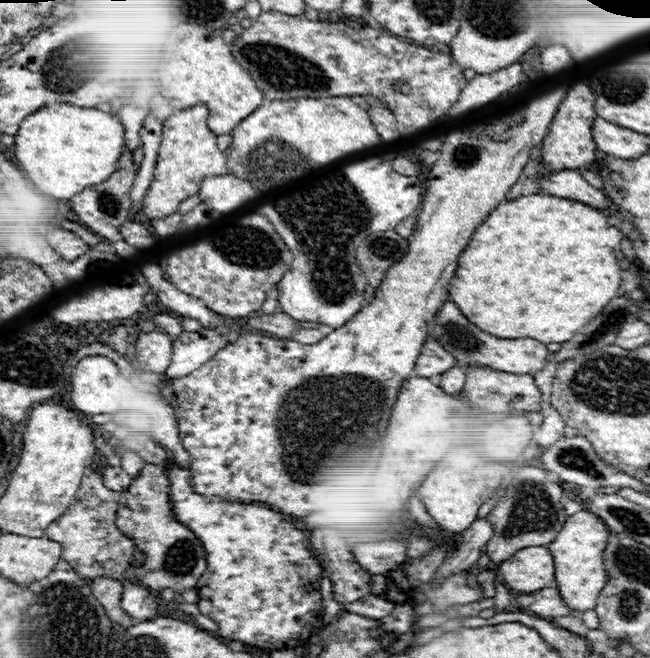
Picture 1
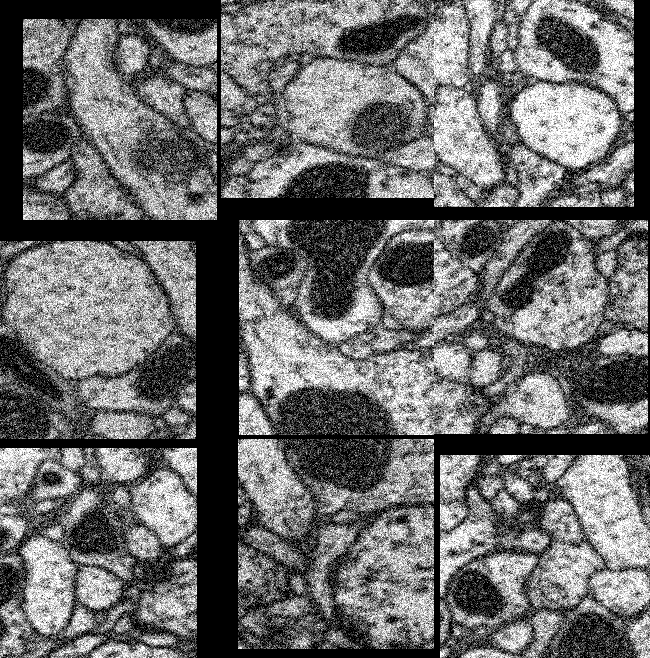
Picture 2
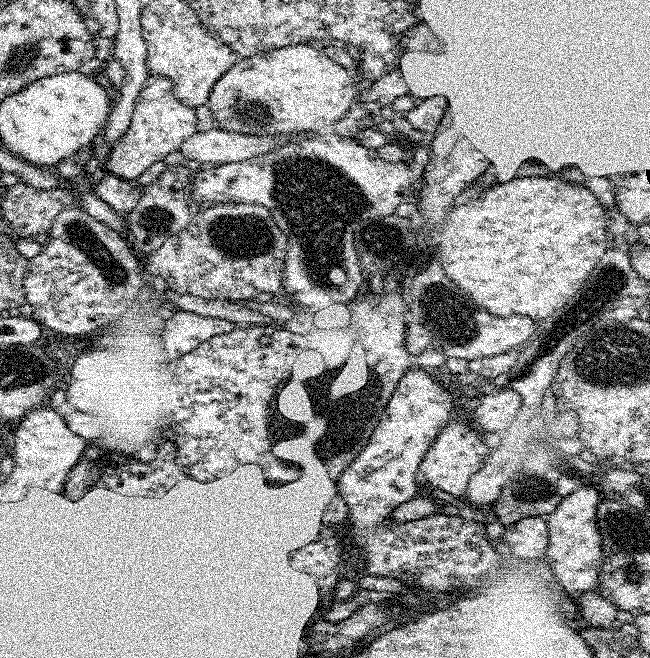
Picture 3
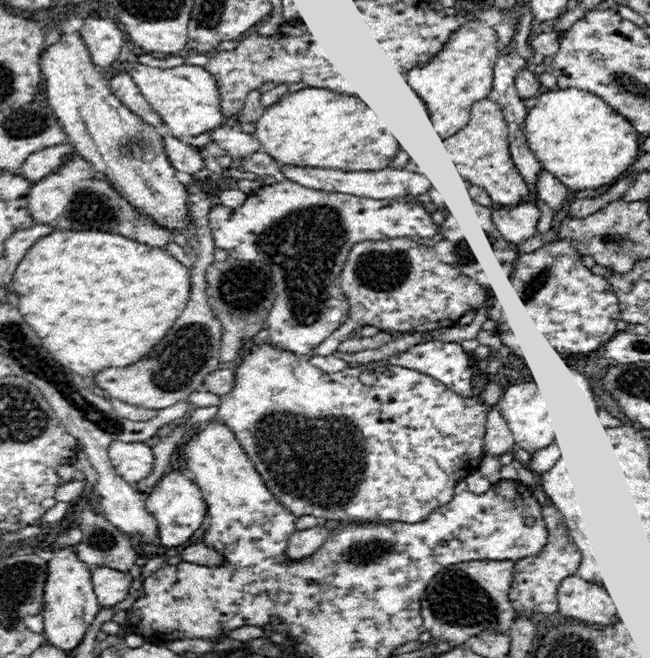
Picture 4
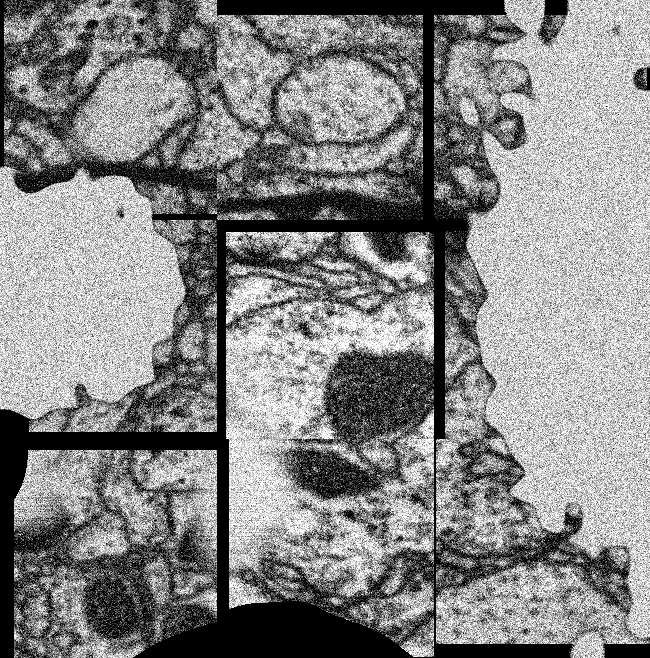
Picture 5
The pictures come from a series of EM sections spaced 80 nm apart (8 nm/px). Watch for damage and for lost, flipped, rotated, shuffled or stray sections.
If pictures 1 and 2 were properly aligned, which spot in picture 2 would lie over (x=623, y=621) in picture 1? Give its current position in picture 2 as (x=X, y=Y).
(x=3, y=636)

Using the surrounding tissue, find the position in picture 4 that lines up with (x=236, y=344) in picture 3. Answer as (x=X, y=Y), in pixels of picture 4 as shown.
(x=394, y=378)

